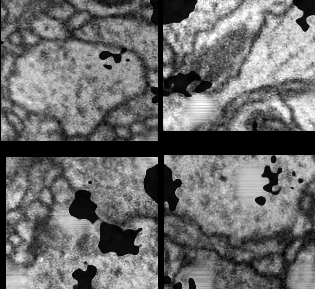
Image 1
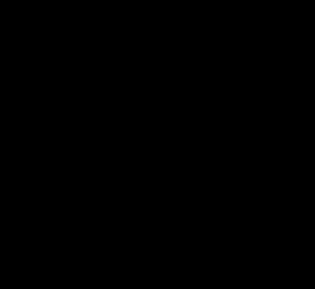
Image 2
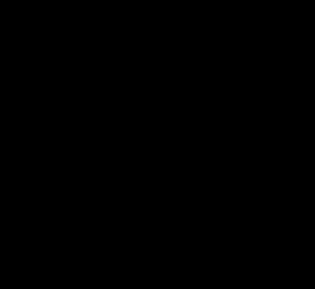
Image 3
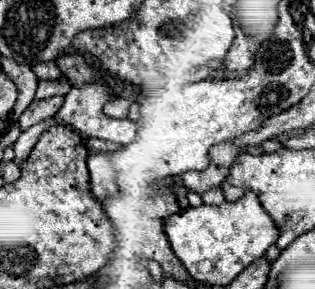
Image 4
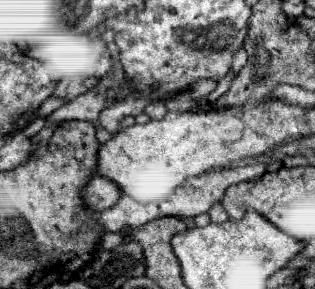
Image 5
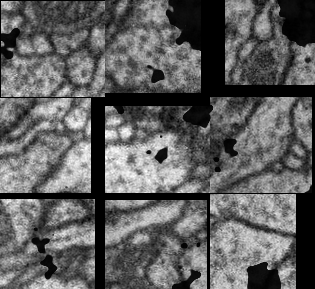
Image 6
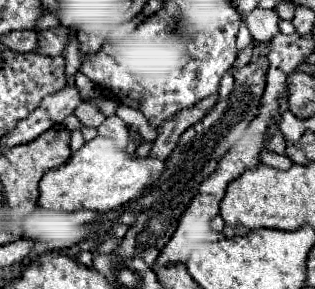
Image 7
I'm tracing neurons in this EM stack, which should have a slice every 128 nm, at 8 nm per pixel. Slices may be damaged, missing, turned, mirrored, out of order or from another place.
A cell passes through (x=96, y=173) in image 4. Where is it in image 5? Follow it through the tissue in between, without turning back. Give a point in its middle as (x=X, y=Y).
(x=103, y=193)

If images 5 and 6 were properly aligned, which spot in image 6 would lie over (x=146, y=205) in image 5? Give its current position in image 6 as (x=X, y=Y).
(x=143, y=212)

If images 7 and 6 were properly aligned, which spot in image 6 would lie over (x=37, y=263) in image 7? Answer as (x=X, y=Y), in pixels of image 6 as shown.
(x=27, y=269)

